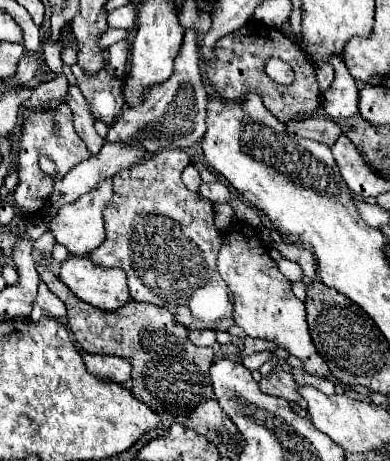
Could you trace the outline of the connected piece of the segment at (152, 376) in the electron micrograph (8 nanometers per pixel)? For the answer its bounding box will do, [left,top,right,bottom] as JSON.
[38,264,214,416]

